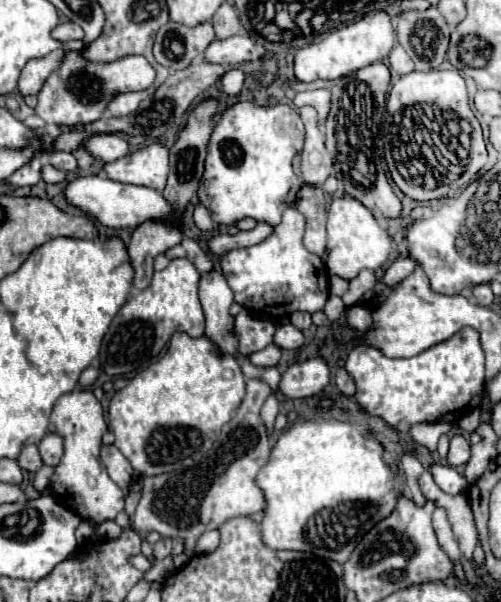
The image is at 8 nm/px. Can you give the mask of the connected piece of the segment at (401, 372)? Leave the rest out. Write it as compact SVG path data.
M473 327L459 329L451 339L441 341L409 359L389 359L379 349L357 345L351 349L345 369L357 383L359 405L387 421L399 433L415 423L453 423L479 407L485 387L485 357L479 333Z

